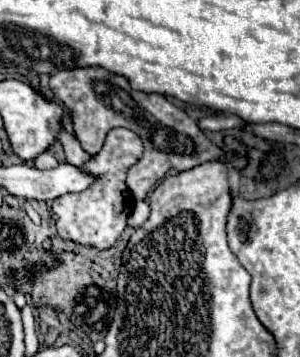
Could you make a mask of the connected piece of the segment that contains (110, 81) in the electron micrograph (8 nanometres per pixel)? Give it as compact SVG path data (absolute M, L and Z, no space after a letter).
M103 67L57 71L49 79L49 87L55 99L59 99L69 109L75 137L87 153L95 155L103 147L105 135L115 127L125 127L141 135L145 153L127 175L127 187L135 199L145 199L169 169L187 171L191 167L203 165L205 161L221 161L225 155L221 147L203 135L203 131L185 111L169 103L163 95L135 91L131 89L127 77L115 75Z

